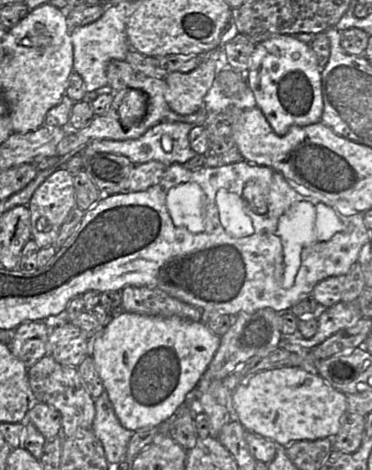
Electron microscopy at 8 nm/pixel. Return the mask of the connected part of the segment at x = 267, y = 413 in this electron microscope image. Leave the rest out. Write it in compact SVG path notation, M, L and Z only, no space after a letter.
M301 367L259 371L242 380L231 399L238 421L247 431L284 446L298 440L335 436L347 412L346 394L330 386L316 371Z

